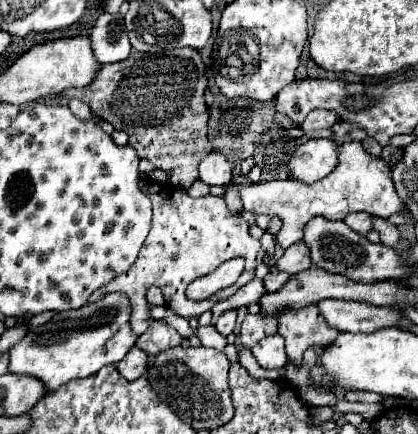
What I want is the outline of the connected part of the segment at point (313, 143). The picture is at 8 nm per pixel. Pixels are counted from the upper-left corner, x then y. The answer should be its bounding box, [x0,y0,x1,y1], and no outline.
[288,139,338,183]

